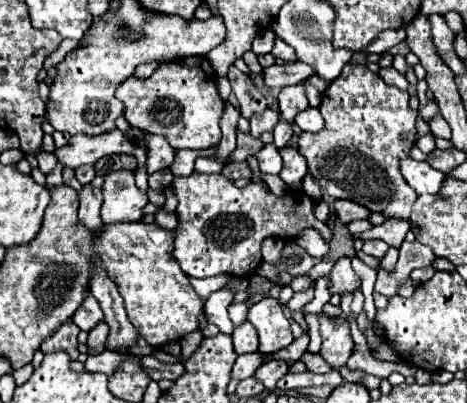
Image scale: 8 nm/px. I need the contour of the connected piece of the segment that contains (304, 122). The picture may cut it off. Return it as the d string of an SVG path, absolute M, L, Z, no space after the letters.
M305 109L295 117L295 123L301 127L301 131L319 131L323 127L323 117L319 109Z

